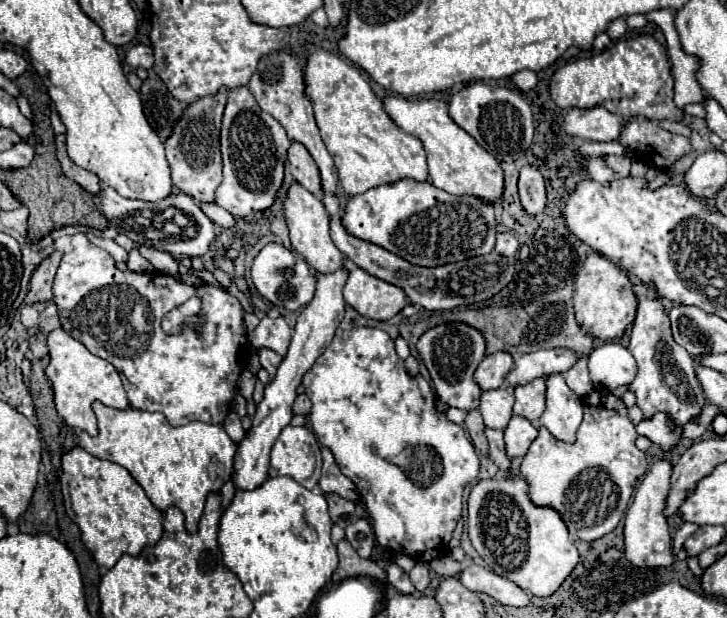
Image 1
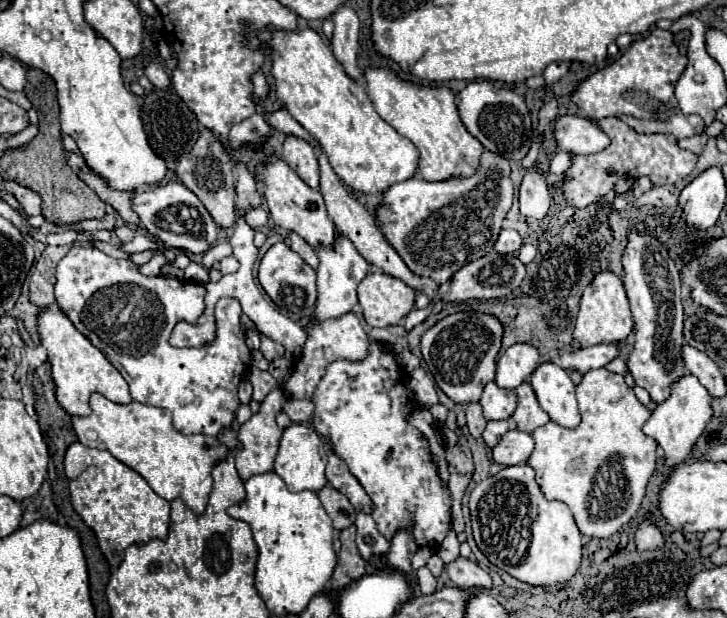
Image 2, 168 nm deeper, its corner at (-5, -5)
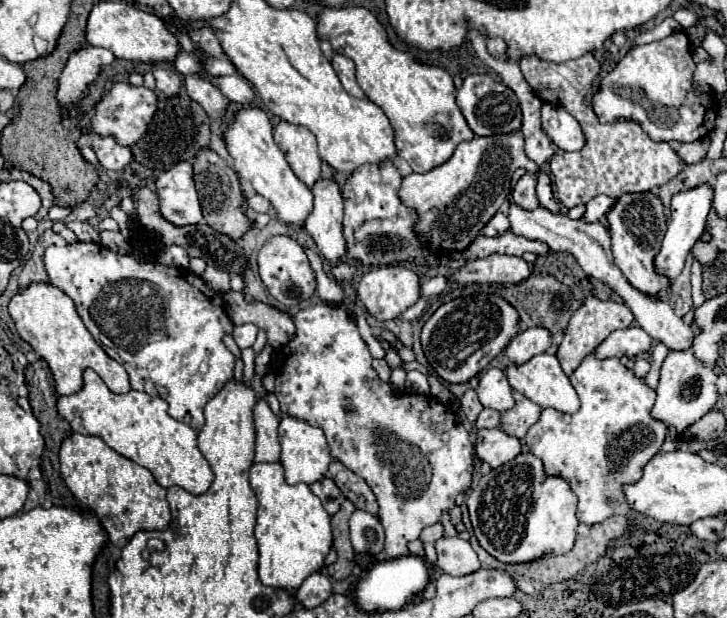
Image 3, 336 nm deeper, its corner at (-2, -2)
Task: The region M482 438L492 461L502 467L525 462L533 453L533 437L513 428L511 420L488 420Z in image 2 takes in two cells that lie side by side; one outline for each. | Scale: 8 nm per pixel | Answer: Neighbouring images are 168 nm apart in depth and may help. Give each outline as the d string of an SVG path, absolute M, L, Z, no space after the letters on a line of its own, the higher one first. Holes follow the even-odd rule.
M488 420L487 427L482 433L482 438L488 449L493 449L493 446L496 446L501 441L501 437L511 428L511 420Z
M512 427L501 437L501 441L489 450L489 454L494 463L506 467L525 462L533 453L533 449L531 434Z

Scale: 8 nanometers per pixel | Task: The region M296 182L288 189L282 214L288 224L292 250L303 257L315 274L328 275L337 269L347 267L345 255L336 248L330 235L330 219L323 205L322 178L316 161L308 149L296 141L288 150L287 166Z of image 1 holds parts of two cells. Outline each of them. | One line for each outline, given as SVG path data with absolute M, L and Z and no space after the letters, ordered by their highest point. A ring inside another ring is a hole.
M296 141L288 150L287 166L294 176L294 180L307 191L311 191L314 196L322 197L322 178L316 161L308 152L308 149Z
M294 182L287 191L282 214L285 223L288 224L292 250L303 257L306 264L315 271L315 274L328 275L337 269L347 267L345 255L332 242L330 219L326 214L322 198L314 196L300 183Z

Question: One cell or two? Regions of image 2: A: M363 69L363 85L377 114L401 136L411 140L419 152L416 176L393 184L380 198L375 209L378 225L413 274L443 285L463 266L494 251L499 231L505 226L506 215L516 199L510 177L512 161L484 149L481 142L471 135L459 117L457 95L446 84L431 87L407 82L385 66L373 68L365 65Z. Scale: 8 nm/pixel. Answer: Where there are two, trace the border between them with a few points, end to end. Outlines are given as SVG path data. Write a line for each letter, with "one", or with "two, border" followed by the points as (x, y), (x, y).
A: two, border (484, 149), (477, 169), (468, 176), (456, 175), (430, 181), (417, 175)

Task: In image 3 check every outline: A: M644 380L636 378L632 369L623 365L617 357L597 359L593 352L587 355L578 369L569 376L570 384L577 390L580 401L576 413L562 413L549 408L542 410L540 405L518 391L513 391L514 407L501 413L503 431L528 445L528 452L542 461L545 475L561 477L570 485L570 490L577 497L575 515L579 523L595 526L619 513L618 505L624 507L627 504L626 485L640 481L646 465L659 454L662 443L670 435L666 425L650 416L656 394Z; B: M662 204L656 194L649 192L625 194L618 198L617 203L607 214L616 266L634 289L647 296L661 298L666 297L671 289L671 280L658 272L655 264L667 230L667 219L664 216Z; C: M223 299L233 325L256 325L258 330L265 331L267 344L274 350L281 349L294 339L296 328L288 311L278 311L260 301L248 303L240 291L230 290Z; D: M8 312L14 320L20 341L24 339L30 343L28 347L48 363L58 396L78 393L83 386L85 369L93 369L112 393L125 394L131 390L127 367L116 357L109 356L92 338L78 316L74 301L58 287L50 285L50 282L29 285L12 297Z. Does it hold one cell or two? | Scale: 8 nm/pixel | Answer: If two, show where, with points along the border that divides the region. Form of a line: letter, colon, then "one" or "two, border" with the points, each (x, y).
A: two, border (542, 410), (538, 418), (527, 429), (522, 440)
B: one
C: one
D: one

